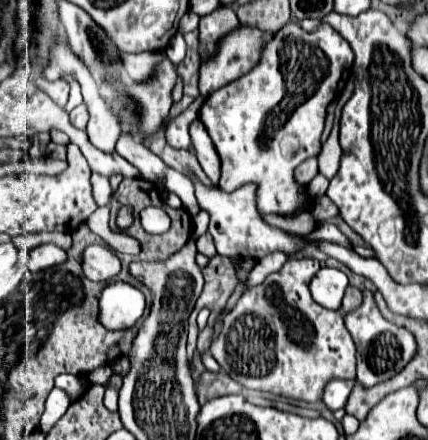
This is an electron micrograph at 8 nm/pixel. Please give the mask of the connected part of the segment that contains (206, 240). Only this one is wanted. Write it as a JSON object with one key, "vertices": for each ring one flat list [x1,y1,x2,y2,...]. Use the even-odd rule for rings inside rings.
{"vertices":[[206,232,206,234,202,234,202,236,198,238,196,246,198,246,198,252,206,254,208,258,212,258,212,256,216,254,216,248,214,248,214,242,212,242,212,236,210,236,208,232]]}

